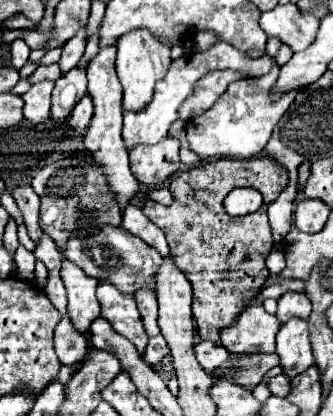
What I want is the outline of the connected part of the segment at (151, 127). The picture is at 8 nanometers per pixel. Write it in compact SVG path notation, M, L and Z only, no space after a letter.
M218 42L210 50L204 50L204 52L188 52L182 58L174 60L170 64L170 70L168 70L166 78L162 78L156 84L152 102L142 112L124 112L124 126L122 126L124 146L130 150L136 144L156 144L156 142L160 142L168 134L168 128L172 126L172 122L178 118L178 108L190 96L194 84L204 74L208 74L212 70L236 70L236 72L248 74L252 78L254 76L264 76L264 74L268 74L268 56L262 56L262 58L252 60L244 52L240 52L238 48L234 48L232 44Z

